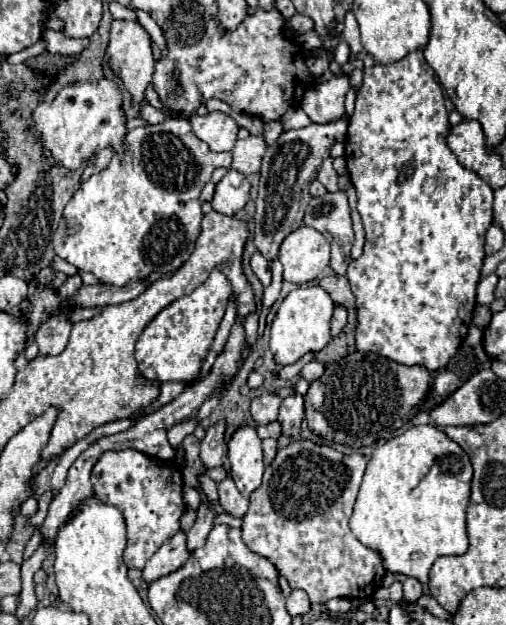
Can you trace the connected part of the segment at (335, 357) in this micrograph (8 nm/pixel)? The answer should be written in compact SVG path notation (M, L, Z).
M348 311L348 325L346 325L346 329L338 337L334 337L322 351L318 351L316 359L326 365L326 363L340 361L348 353L352 353L354 351L354 329L356 329L356 313Z

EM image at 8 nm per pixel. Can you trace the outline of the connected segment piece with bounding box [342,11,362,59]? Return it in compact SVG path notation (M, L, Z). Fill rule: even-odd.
M348 11L346 17L344 17L344 33L342 37L346 39L346 43L350 45L352 49L352 59L356 59L358 51L362 51L362 43L360 43L360 33L358 33L358 23L354 19L354 13Z

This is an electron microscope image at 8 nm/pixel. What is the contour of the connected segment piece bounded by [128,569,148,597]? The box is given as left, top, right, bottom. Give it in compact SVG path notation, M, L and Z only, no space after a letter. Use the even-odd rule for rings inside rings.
M130 569L128 571L128 577L130 577L130 581L132 581L132 585L140 591L140 595L144 597L146 595L146 589L148 589L148 583L142 579L142 571L140 569Z

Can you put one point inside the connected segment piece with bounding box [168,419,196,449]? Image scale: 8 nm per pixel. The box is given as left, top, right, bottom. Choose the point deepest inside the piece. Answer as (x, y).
(176, 434)

